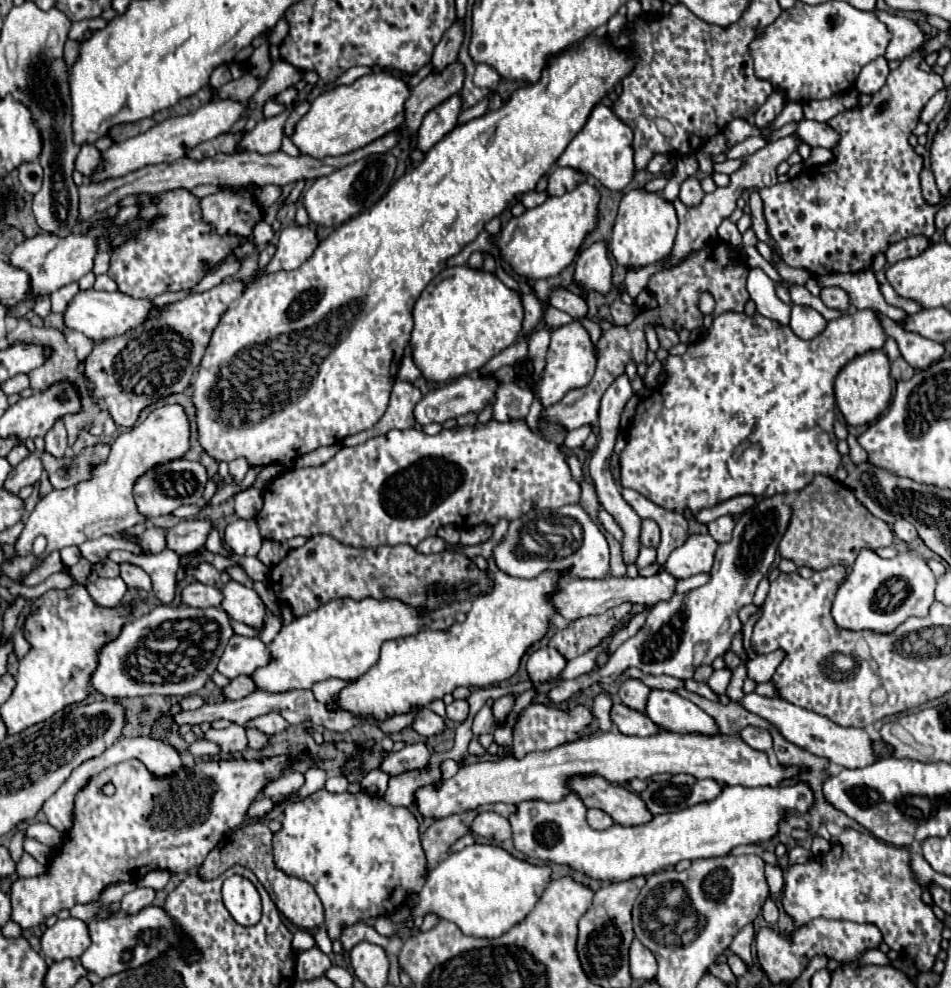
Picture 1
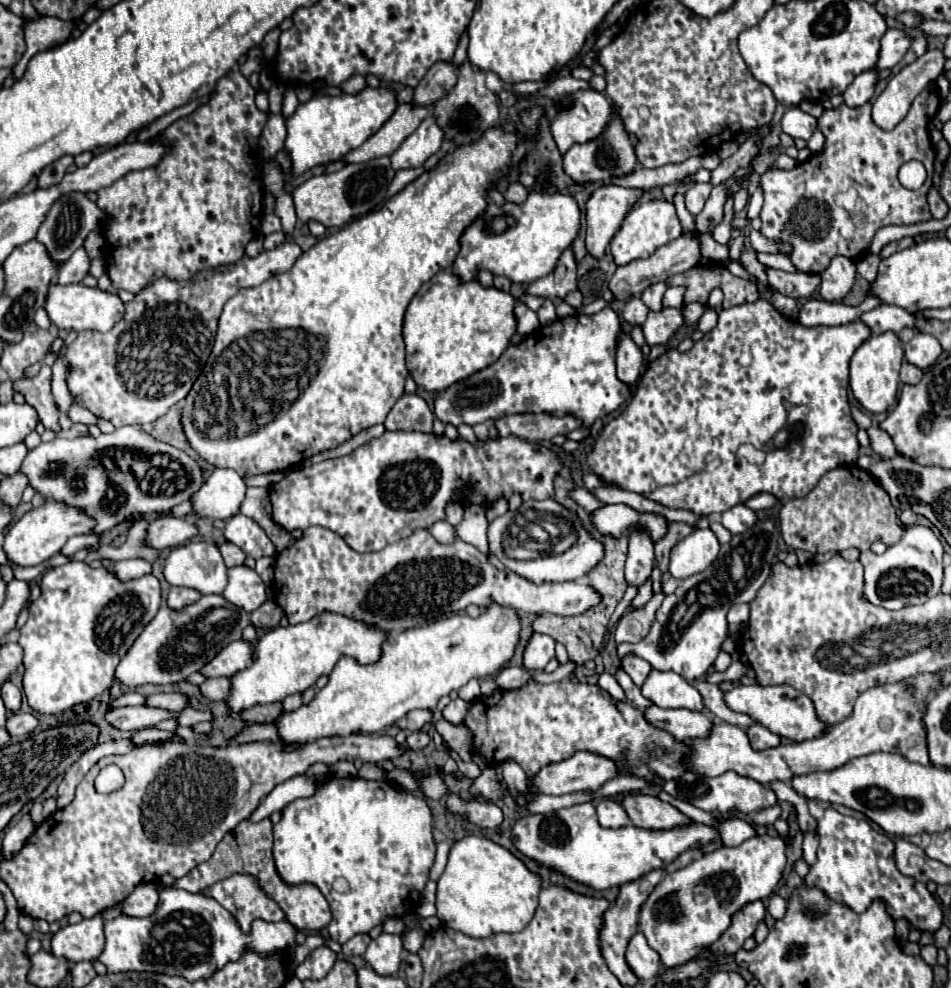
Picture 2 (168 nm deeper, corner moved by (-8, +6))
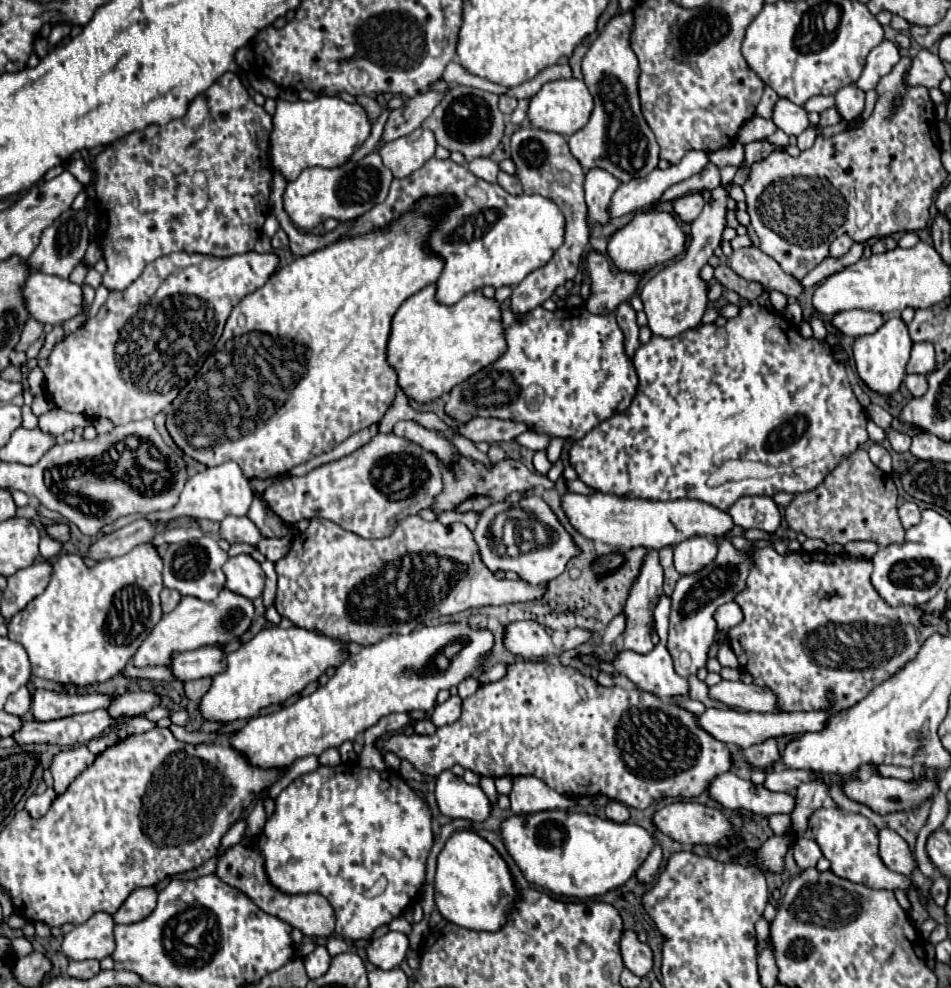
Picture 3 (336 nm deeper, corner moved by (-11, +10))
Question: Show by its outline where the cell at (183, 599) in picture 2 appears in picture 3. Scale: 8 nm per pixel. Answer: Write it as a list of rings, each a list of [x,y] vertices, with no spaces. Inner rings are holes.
[[[163,589],[163,591],[161,591],[161,609],[163,609],[163,613],[173,611],[173,609],[177,607],[179,599],[181,599],[181,595],[179,595],[177,591],[173,591],[173,589]]]

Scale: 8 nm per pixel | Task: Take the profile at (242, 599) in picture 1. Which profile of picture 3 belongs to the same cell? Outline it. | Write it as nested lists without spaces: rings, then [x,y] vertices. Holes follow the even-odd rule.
[[[251,555],[231,557],[223,565],[223,573],[227,577],[225,587],[233,593],[239,593],[247,599],[257,599],[265,587],[265,573],[261,565]]]

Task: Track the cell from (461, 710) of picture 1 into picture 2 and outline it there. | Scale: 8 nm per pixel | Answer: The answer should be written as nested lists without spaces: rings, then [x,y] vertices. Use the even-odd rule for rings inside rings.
[[[458,697],[458,699],[450,701],[450,705],[442,711],[442,715],[450,723],[462,723],[464,717],[466,717],[466,713],[470,711],[470,705],[472,705],[472,701],[464,701],[464,699]]]

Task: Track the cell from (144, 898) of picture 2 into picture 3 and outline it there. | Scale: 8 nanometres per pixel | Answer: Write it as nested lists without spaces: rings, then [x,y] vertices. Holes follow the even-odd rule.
[[[141,887],[141,889],[135,889],[125,899],[121,909],[113,915],[113,919],[115,923],[123,923],[123,925],[137,923],[145,919],[155,909],[155,905],[157,905],[157,891],[153,887]]]

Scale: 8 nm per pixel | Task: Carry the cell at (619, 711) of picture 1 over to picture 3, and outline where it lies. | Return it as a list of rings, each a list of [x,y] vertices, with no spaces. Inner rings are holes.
[[[707,709],[703,715],[699,715],[701,727],[711,733],[715,739],[727,743],[727,745],[739,745],[747,749],[749,745],[757,745],[757,741],[767,741],[769,737],[795,737],[801,733],[815,733],[825,729],[825,721],[829,721],[831,713],[827,709],[819,711],[803,711],[803,713],[745,713],[735,709]]]

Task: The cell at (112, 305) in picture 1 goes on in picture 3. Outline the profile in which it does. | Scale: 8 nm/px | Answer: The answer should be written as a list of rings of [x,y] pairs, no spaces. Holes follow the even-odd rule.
[[[33,271],[21,289],[29,315],[41,323],[63,323],[83,311],[81,285]]]

